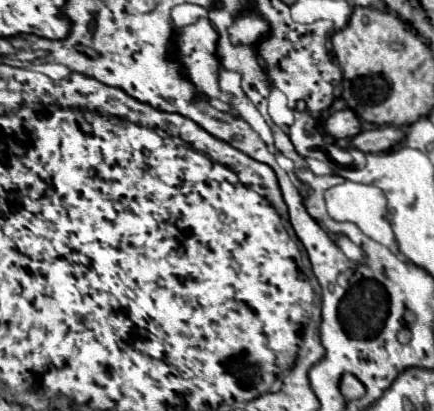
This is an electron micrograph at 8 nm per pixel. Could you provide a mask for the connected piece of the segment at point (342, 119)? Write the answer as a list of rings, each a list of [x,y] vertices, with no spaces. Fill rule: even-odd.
[[[351,109],[335,111],[329,117],[325,117],[323,129],[337,139],[351,139],[361,133],[361,119]]]

